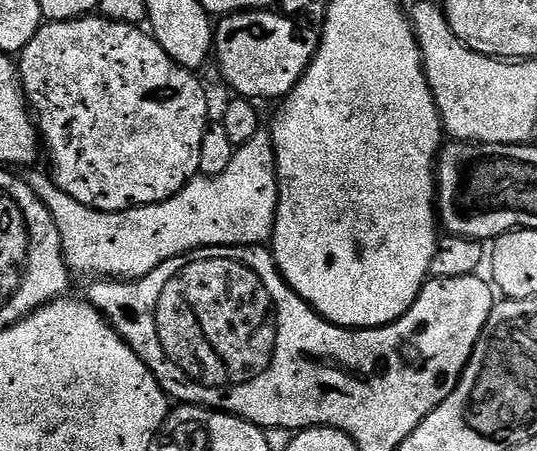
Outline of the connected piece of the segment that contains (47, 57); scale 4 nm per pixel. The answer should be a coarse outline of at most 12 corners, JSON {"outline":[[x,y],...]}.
{"outline":[[147,29],[20,51],[52,180],[107,214],[200,174],[208,98]]}

